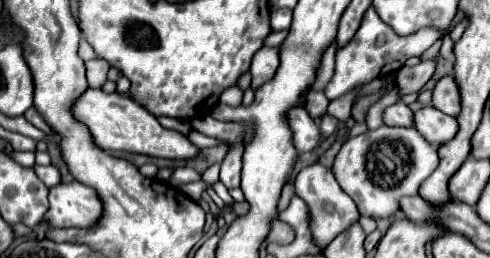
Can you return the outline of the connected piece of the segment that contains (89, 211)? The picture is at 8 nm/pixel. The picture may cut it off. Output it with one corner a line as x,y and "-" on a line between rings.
80,182
58,184
50,190
50,210
44,216
52,228
90,228
104,212
94,188

